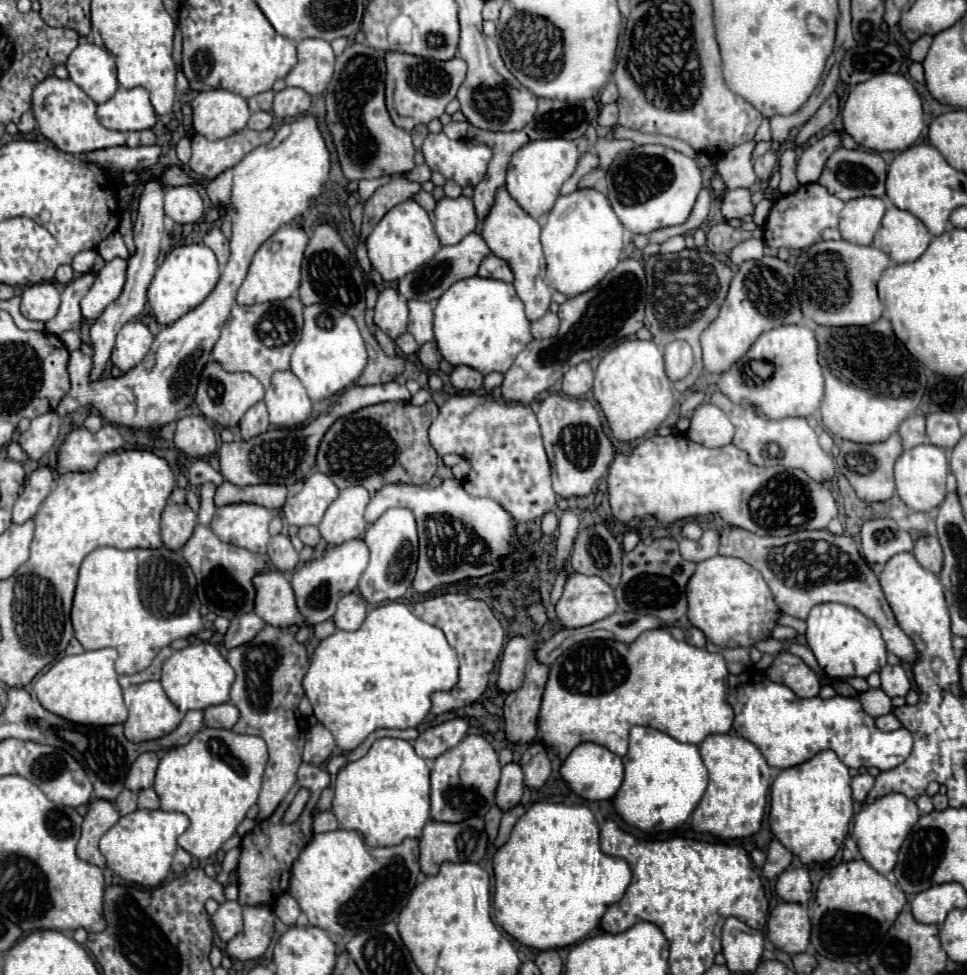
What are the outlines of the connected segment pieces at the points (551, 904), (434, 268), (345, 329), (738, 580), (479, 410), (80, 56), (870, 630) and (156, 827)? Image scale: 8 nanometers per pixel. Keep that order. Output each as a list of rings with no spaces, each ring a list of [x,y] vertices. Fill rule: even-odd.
[[[534,803],[514,825],[508,841],[494,855],[494,915],[502,929],[522,945],[534,949],[568,947],[594,931],[614,901],[622,897],[630,881],[618,881],[618,857],[602,853],[598,825],[584,805]]]
[[[470,233],[466,235],[460,243],[450,245],[450,247],[442,247],[434,259],[428,265],[422,265],[420,269],[416,269],[414,273],[408,273],[406,277],[402,277],[398,281],[398,293],[404,295],[404,299],[418,299],[418,301],[434,301],[438,299],[448,287],[452,287],[456,281],[466,279],[466,277],[474,277],[478,273],[478,267],[482,263],[482,259],[490,255],[490,247],[486,245],[486,241],[478,235],[478,233]]]
[[[332,305],[304,307],[302,339],[292,353],[290,369],[302,381],[312,401],[324,401],[352,385],[362,375],[366,359],[364,339],[350,315],[340,313]]]
[[[710,557],[698,563],[686,587],[688,619],[716,647],[752,647],[772,635],[780,609],[762,575],[738,557]]]
[[[454,395],[438,411],[430,427],[430,443],[438,455],[456,453],[472,467],[464,489],[470,495],[496,499],[518,523],[540,519],[556,505],[550,463],[544,453],[540,427],[530,407],[480,395]]]
[[[94,43],[78,45],[70,53],[66,69],[70,79],[98,105],[108,101],[118,89],[114,55]]]
[[[822,603],[812,607],[808,619],[806,641],[816,655],[818,665],[830,677],[868,677],[886,665],[886,645],[880,629],[872,619],[854,607],[842,603]]]
[[[138,809],[130,815],[120,817],[120,821],[100,839],[100,853],[106,857],[106,865],[124,881],[156,887],[168,877],[170,863],[178,847],[176,839],[188,829],[188,825],[190,819],[184,813]]]

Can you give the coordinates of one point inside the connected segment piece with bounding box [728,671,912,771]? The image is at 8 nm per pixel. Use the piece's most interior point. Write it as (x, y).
(789, 730)

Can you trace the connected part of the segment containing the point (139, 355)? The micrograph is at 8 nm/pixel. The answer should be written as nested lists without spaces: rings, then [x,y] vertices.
[[[140,321],[126,323],[116,335],[112,365],[118,367],[122,373],[134,369],[144,359],[150,345],[152,345],[152,333],[144,323]]]

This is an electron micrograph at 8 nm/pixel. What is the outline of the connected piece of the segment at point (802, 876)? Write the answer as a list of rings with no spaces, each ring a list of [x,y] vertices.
[[[788,867],[776,881],[776,893],[790,903],[808,905],[812,897],[812,883],[804,869]]]

